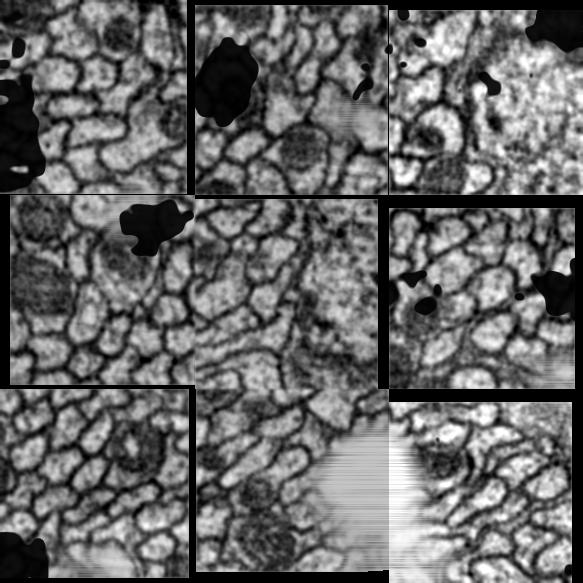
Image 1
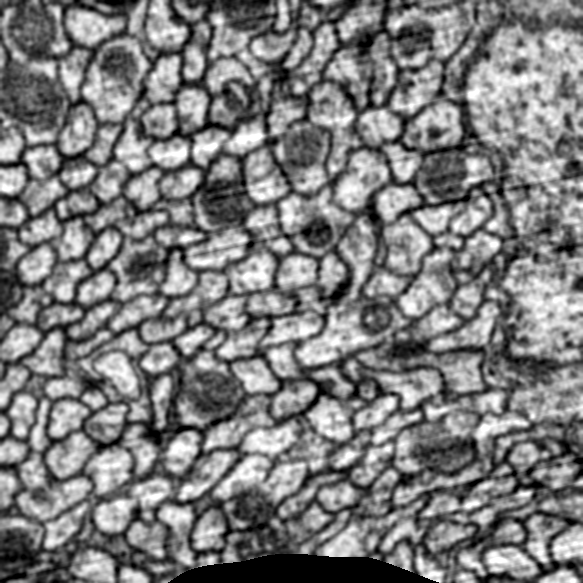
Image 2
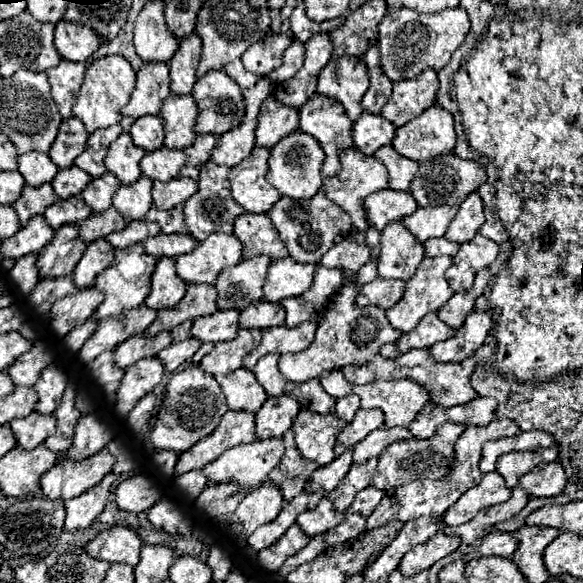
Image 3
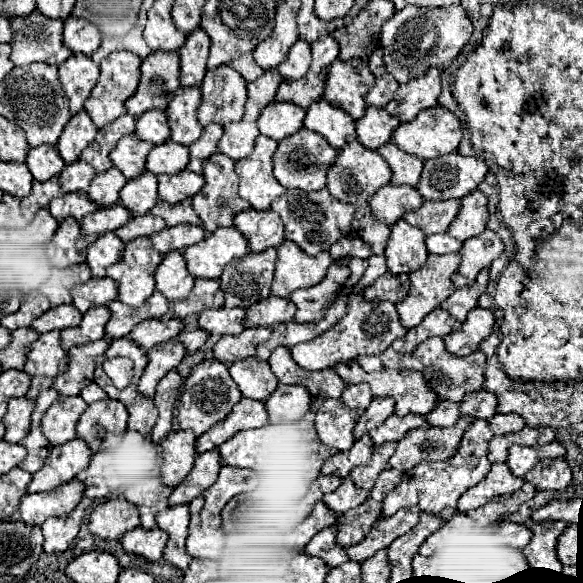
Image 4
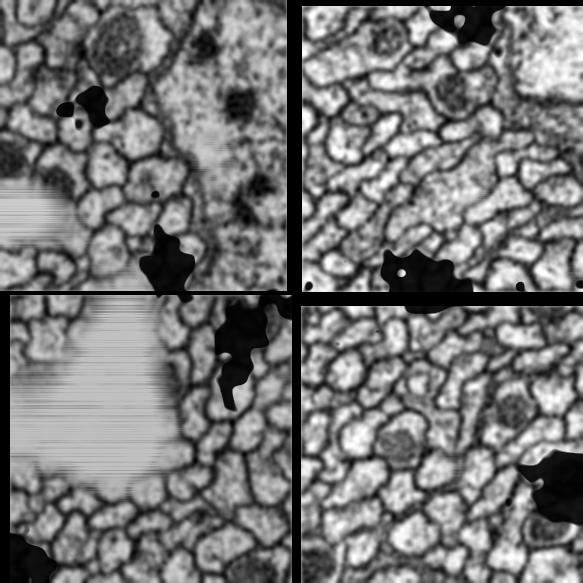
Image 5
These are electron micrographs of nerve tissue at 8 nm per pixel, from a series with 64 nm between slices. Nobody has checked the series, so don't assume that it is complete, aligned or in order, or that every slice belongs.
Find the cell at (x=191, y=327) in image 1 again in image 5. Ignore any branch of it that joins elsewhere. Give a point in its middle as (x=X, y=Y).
(x=179, y=454)

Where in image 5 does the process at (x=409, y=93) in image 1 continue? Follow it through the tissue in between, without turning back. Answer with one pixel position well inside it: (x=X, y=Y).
(x=126, y=94)

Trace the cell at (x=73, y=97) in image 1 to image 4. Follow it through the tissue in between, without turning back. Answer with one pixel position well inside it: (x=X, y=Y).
(x=266, y=313)

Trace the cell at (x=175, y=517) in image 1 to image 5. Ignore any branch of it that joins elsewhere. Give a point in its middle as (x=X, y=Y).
(x=453, y=346)

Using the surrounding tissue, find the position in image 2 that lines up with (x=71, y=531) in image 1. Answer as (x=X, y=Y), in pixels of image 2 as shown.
(x=77, y=342)

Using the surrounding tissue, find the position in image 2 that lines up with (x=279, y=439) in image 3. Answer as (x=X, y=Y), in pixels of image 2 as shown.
(x=296, y=423)

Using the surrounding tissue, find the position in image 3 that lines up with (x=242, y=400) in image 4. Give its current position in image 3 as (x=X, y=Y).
(x=228, y=413)

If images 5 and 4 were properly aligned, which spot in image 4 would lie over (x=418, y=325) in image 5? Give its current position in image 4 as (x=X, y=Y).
(x=117, y=311)

